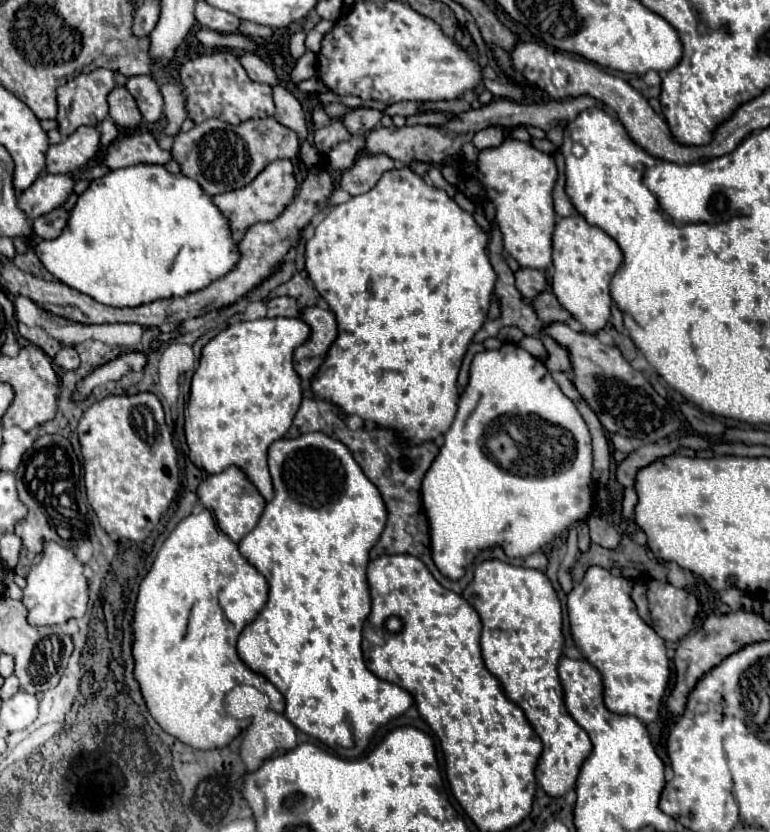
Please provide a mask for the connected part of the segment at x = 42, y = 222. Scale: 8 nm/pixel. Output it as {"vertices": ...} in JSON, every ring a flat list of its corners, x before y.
{"vertices":[[56,208,56,210,52,210,52,212,48,212,48,214,40,216,40,218,36,218,32,222,32,230,42,240,54,240,64,230,66,220,68,220,68,212,64,208]]}

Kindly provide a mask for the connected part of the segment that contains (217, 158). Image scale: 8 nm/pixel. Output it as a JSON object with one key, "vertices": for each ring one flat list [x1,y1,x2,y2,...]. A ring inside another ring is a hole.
{"vertices":[[264,118,262,122,242,122,242,124,228,124,222,120,206,120,204,134,200,136,196,130,180,132,172,144,172,158,180,164,184,176,194,178,206,194,216,196,228,190,238,190,250,184,266,164,278,158,294,158,298,154,300,140,294,130,278,124,272,118],[204,158,204,174,200,168,200,160]]}

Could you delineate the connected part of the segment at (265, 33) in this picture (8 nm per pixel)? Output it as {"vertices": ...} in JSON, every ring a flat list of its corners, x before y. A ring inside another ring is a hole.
{"vertices":[[248,20,240,22,240,32,246,34,246,36,252,36,252,38,268,38,268,36,272,36,272,30,268,26,254,24,254,22,248,22]]}

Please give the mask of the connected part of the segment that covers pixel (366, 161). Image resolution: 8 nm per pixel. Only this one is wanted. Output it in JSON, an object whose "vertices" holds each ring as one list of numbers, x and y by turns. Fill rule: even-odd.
{"vertices":[[364,154,362,158,356,160,356,164,352,168,348,168,342,174,342,180,338,186,342,190,350,192,352,196,364,194,374,188,374,184,382,178,384,172,394,170,394,168,396,168,394,160,388,158,386,154,376,154,376,156]]}

